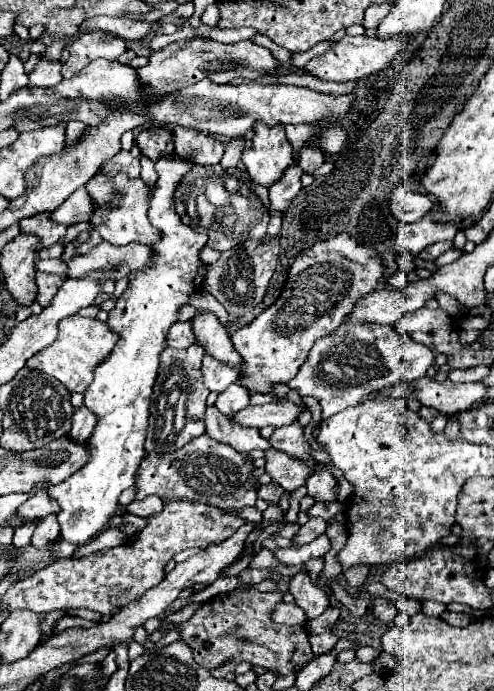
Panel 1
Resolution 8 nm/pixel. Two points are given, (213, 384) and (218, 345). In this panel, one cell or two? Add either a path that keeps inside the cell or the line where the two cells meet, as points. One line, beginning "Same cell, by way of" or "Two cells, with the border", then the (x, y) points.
Two cells, with the border (206, 354), (211, 355), (215, 360), (218, 360), (221, 364), (227, 365), (228, 367), (238, 370), (240, 379)

